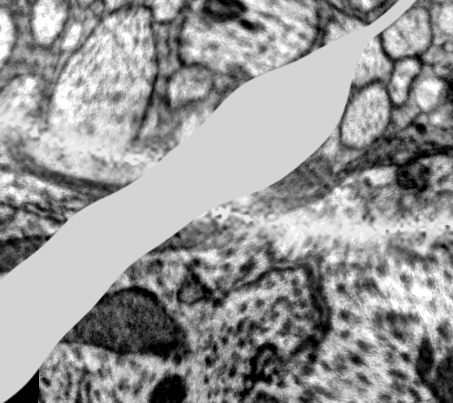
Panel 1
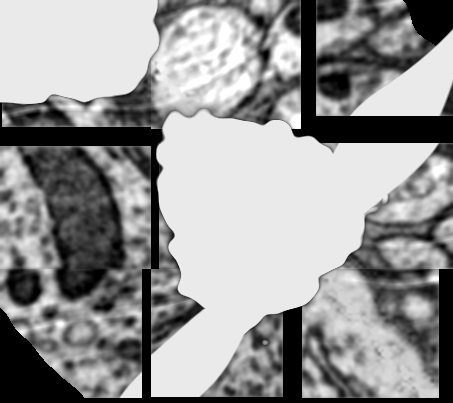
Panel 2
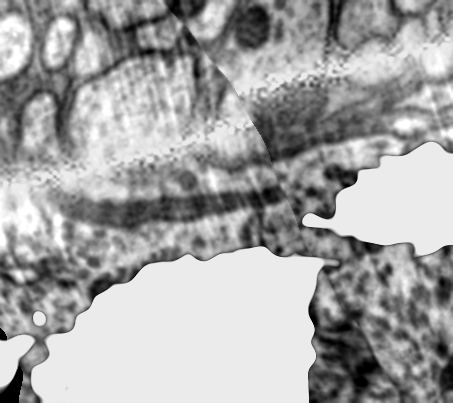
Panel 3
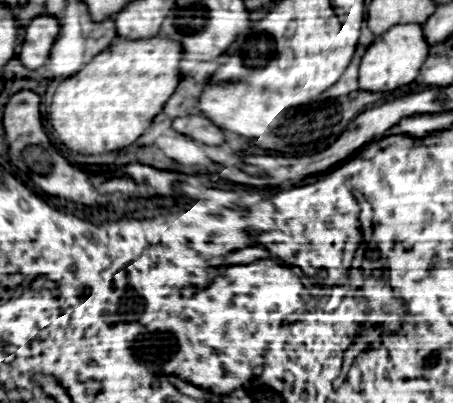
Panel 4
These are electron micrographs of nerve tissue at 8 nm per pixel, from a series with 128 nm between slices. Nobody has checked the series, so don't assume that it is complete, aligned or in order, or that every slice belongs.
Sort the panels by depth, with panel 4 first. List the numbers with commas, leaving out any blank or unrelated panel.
4, 3, 1, 2

